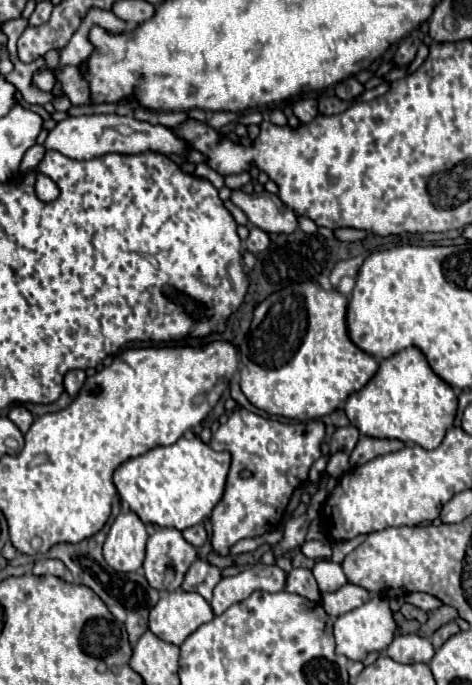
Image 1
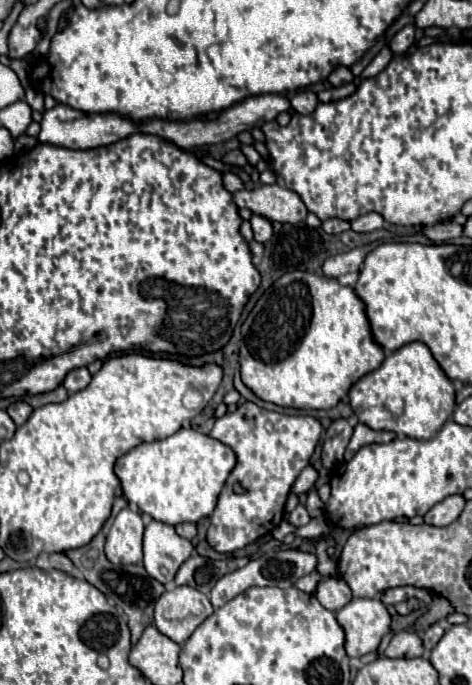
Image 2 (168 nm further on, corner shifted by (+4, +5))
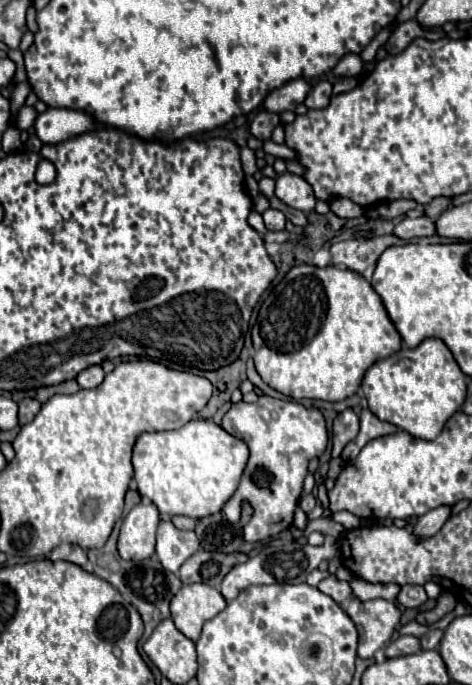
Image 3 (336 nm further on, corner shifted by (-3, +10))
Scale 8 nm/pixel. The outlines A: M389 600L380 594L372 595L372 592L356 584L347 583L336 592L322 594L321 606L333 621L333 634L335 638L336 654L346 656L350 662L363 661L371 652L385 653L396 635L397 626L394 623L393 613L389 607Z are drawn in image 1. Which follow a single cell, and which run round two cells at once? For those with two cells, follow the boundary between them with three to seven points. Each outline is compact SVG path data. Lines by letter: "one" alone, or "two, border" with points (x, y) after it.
A: two, border (373, 596), (358, 607), (354, 607), (333, 619)

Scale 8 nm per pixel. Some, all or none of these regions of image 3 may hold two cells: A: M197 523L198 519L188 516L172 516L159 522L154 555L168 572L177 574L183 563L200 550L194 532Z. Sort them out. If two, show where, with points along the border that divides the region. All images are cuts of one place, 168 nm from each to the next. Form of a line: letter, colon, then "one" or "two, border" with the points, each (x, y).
A: two, border (170, 518), (180, 529), (193, 531)

